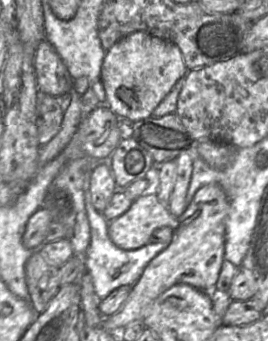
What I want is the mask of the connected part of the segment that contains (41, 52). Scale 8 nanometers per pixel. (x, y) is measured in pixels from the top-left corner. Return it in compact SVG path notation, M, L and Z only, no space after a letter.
M44 39L36 48L34 66L39 90L62 96L74 89L74 79L54 47Z

